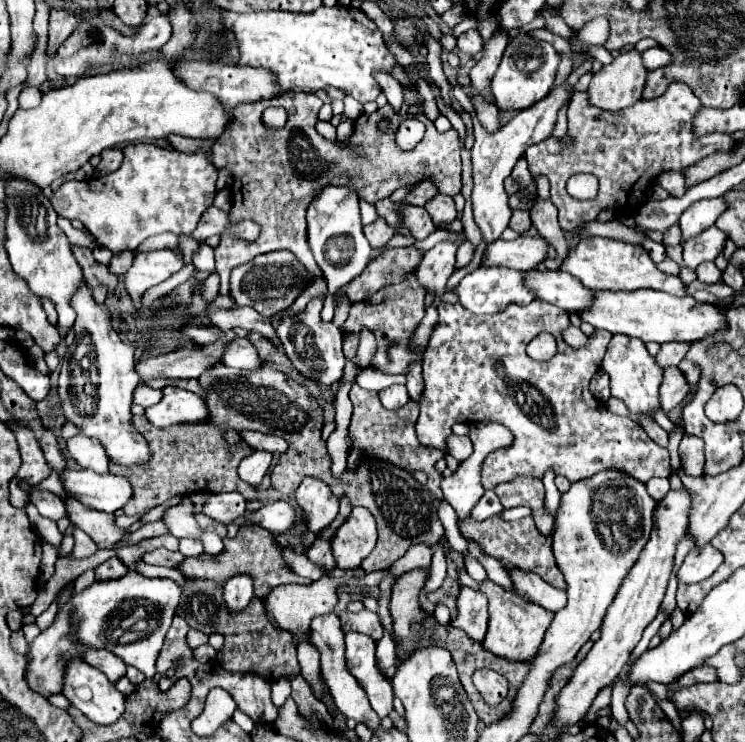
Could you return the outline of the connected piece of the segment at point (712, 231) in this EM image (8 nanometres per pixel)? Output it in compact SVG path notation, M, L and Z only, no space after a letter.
M715 225L705 229L703 233L691 237L685 241L683 245L683 261L687 267L695 269L697 265L705 263L705 261L715 261L717 255L725 249L727 243L727 233L717 229Z

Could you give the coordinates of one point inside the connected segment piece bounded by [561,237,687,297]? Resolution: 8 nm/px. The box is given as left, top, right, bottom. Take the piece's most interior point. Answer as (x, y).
(600, 263)

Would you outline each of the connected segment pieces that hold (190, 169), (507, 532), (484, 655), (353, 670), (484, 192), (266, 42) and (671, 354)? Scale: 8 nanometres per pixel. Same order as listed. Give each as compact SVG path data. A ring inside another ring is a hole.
M154 142L130 144L123 149L123 153L125 159L115 173L89 181L65 181L61 187L57 187L49 197L55 213L69 221L79 219L85 225L85 229L95 237L95 241L113 253L121 253L125 249L133 251L143 239L165 231L191 237L201 215L213 205L215 199L217 169L211 165L207 153L183 153L159 147Z
M499 515L485 519L485 521L475 521L475 519L467 517L467 519L459 521L459 531L465 539L475 541L483 549L485 555L497 557L505 569L521 569L525 573L535 573L541 579L545 579L549 585L553 585L557 589L565 589L565 577L559 571L555 557L553 557L553 549L551 549L553 531L549 535L541 535L535 527L533 517L525 517L525 519L513 521L513 523L501 519Z
M413 569L413 571L401 575L393 585L389 609L391 609L391 617L393 617L393 631L395 631L395 637L399 639L397 641L397 651L401 651L401 649L417 649L417 647L425 647L425 645L437 645L437 647L449 649L449 653L453 655L453 661L455 661L457 671L459 671L459 679L461 679L467 695L469 695L475 711L479 713L479 717L481 717L481 721L485 725L491 725L491 721L497 721L499 717L503 717L505 713L509 713L511 703L513 703L513 697L515 697L517 689L521 687L523 679L527 677L527 665L513 665L511 661L501 661L501 657L493 657L493 653L485 651L479 641L469 639L467 633L461 633L459 629L453 629L451 625L437 625L431 615L425 615L421 611L421 607L419 607L419 593L425 587L427 577L429 577L429 569ZM483 667L501 673L509 681L509 695L497 707L489 707L483 701L481 693L475 689L473 681L471 681L473 673L477 669L483 669Z
M349 633L347 645L347 669L365 689L373 711L379 717L387 717L393 711L393 689L387 677L381 677L375 661L375 641L371 637Z
M563 83L561 87L551 91L549 97L545 97L537 105L533 105L533 109L519 111L505 127L501 127L499 131L493 131L493 133L489 133L481 127L473 105L467 96L467 91L457 85L457 87L453 87L453 93L455 93L455 97L457 97L461 106L470 112L473 121L475 137L475 145L471 149L471 161L473 161L473 193L471 193L473 217L475 217L475 223L479 225L481 233L483 233L483 241L489 245L489 243L493 243L501 237L501 233L509 225L509 217L511 217L511 207L507 205L507 193L503 189L505 177L511 175L511 169L515 167L517 159L525 153L527 147L531 147L535 143L541 143L543 139L551 137L551 131L555 129L555 121L557 121L555 119L557 111L563 107L565 99L571 95L571 89L567 89L565 83Z
M343 5L321 7L317 13L229 13L223 11L225 27L233 29L241 47L241 65L265 67L277 73L279 85L287 91L317 93L329 87L347 91L359 103L375 101L381 85L375 81L375 71L393 75L397 59L383 43L381 29L359 9Z
M663 343L661 351L655 355L655 361L665 367L665 365L679 365L679 361L685 357L689 351L689 345L677 345L677 343Z

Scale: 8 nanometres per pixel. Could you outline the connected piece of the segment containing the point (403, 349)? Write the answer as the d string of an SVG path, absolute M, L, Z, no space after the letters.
M413 269L405 281L401 281L397 285L387 285L385 289L379 289L377 293L373 293L369 299L353 305L353 313L349 315L349 321L345 321L345 325L341 327L345 359L359 365L355 361L359 333L361 333L361 329L369 329L377 339L377 351L375 351L369 367L379 369L381 373L389 373L389 375L393 375L393 373L405 375L413 361L423 359L423 351L419 347L411 345L411 337L413 337L417 325L421 323L421 319L425 317L425 293L427 291L423 285L419 285L419 281L415 277L415 269Z

